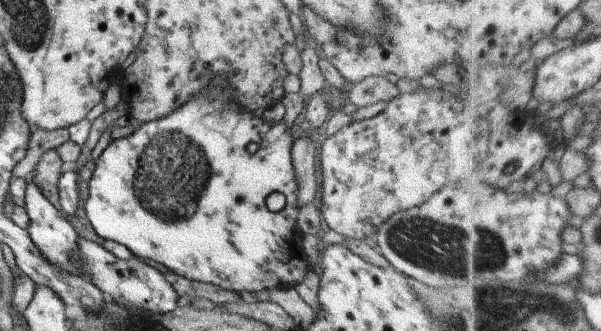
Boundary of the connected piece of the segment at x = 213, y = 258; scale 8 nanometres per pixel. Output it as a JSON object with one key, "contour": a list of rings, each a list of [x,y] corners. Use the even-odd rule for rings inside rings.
{"contour":[[[213,77],[211,88],[204,93],[199,93],[191,99],[184,107],[174,110],[165,118],[148,123],[137,124],[134,132],[126,138],[113,140],[106,146],[95,168],[91,178],[87,181],[88,200],[82,205],[86,216],[94,229],[94,232],[103,240],[116,242],[125,246],[135,257],[145,260],[153,260],[156,264],[162,264],[176,275],[199,281],[200,283],[211,283],[226,291],[241,294],[243,290],[248,292],[261,292],[270,287],[295,286],[303,281],[309,272],[308,259],[304,254],[302,246],[302,234],[297,229],[297,218],[300,208],[297,206],[297,185],[291,162],[291,149],[296,138],[293,129],[288,129],[284,122],[279,124],[265,124],[261,118],[252,116],[252,112],[238,107],[231,98],[231,89],[227,84],[227,77]],[[273,192],[280,192],[286,197],[286,206],[280,212],[270,212],[266,207],[266,198]]]}

